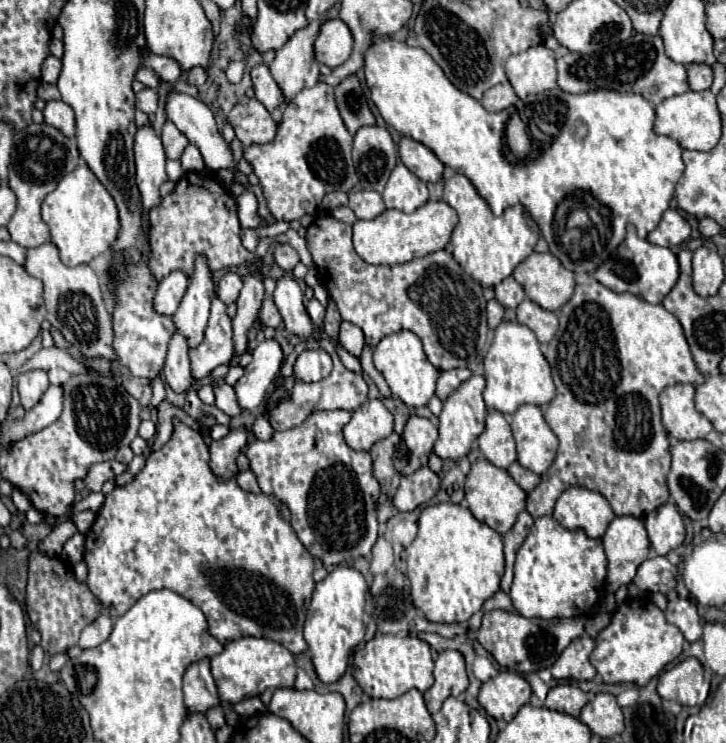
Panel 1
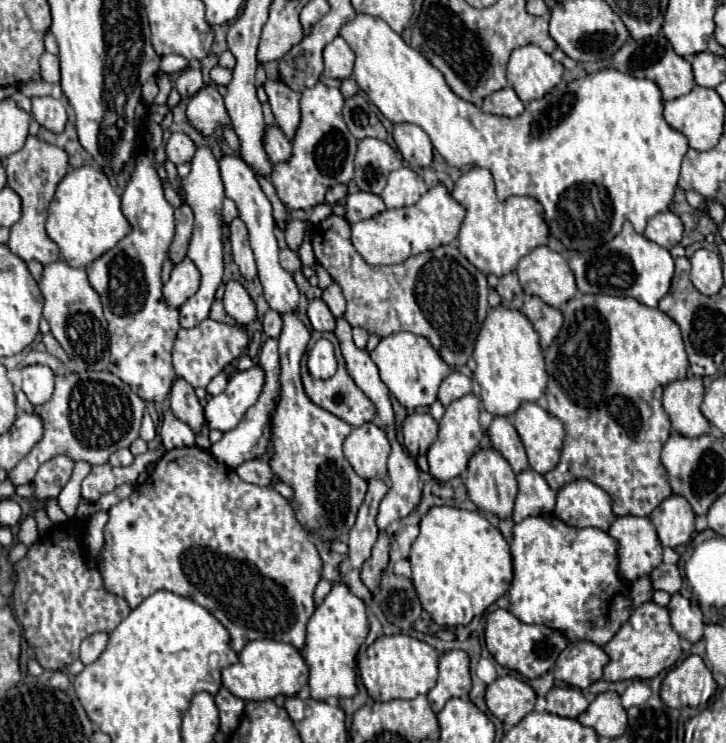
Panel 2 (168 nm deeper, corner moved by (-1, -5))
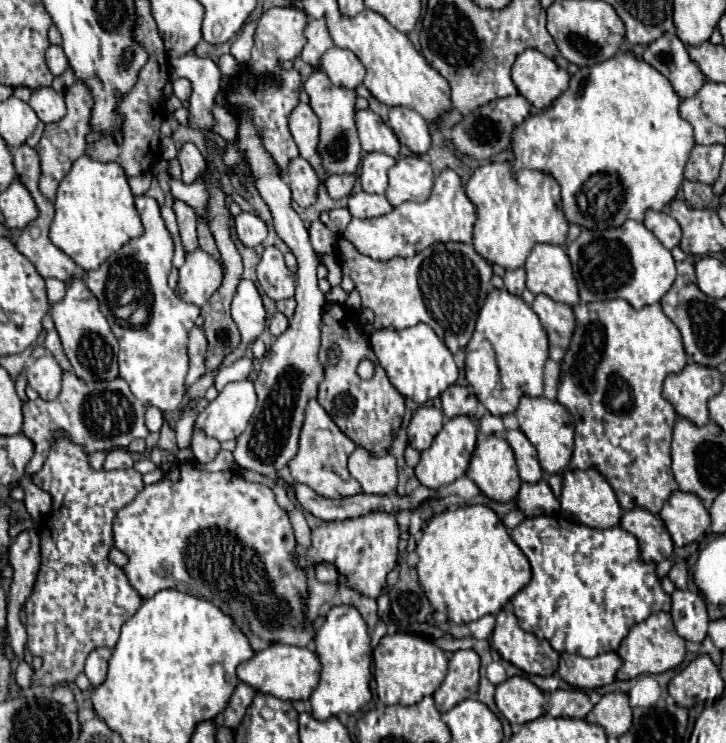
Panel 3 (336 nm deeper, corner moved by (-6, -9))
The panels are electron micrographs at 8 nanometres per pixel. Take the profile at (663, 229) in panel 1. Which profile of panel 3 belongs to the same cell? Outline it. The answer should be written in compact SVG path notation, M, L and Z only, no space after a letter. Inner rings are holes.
M648 210L646 216L644 216L644 226L646 226L668 250L674 248L674 246L678 246L680 236L682 236L682 230L680 230L678 222L676 222L670 214Z

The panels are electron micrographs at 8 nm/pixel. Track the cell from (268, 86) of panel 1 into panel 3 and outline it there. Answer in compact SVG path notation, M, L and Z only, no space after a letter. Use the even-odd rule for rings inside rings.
M298 104L296 110L290 114L290 132L294 136L294 142L300 150L300 156L306 158L312 168L324 178L322 160L318 154L318 134L320 134L320 122L314 114L314 110L308 104Z

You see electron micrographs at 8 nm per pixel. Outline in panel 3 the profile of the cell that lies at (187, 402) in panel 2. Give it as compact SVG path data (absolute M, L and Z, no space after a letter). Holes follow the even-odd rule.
M196 430L192 434L192 450L198 462L206 464L210 460L216 458L216 454L220 452L220 442L216 442L214 438L204 438L204 434L200 434L200 430Z

